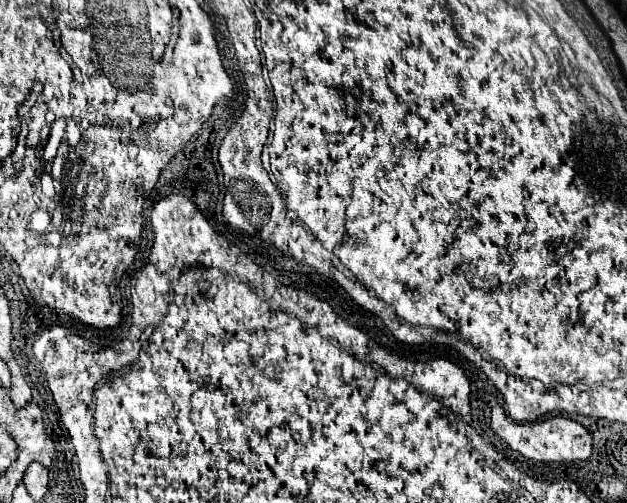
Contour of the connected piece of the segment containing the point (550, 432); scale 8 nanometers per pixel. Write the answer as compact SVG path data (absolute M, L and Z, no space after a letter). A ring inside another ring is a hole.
M502 406L492 408L490 416L492 428L510 444L512 450L520 452L522 456L534 460L534 462L576 462L576 460L588 460L592 456L592 436L590 432L578 424L576 420L554 416L544 422L514 422L506 416Z

